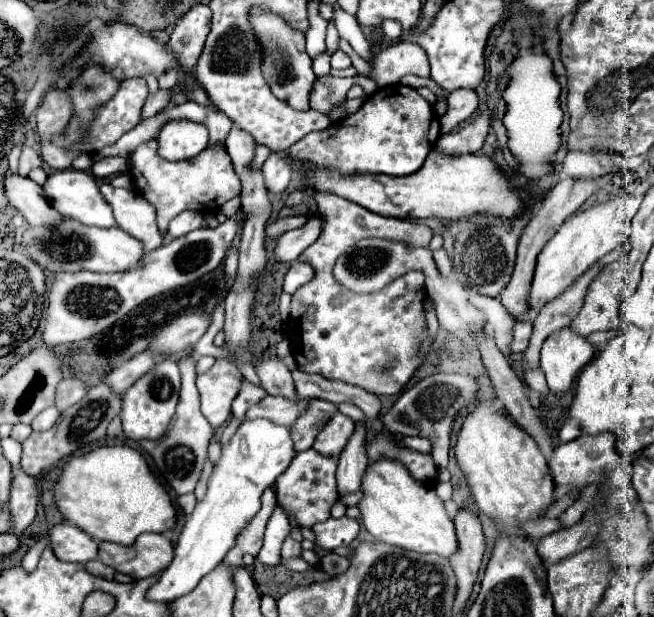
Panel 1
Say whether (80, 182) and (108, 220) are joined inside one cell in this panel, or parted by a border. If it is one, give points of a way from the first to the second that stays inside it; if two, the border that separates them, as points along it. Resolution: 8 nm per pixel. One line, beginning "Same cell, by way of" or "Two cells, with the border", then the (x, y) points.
Same cell, by way of (93, 214)

